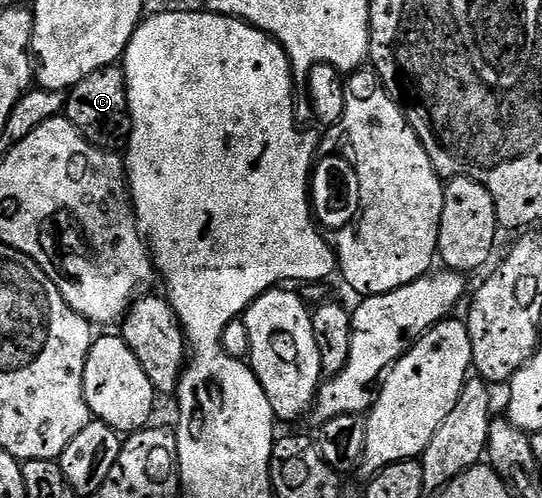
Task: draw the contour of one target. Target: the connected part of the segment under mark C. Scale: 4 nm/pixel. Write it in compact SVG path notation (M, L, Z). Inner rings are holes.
M114 63L82 78L82 82L67 93L63 115L95 148L115 153L127 149L132 133L132 111L128 109L128 87L123 67Z

